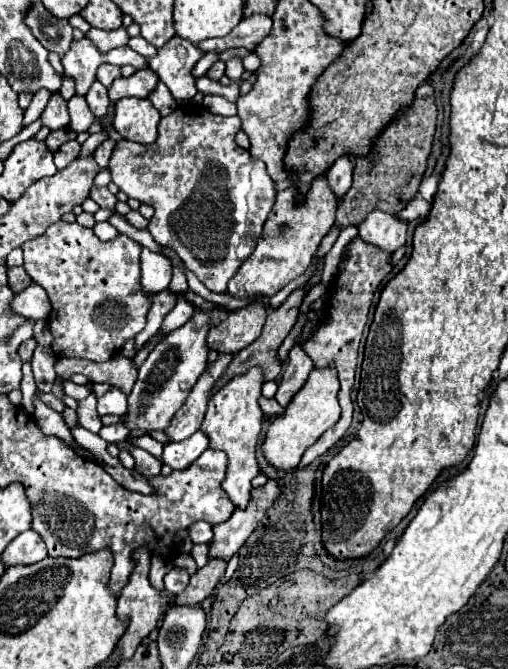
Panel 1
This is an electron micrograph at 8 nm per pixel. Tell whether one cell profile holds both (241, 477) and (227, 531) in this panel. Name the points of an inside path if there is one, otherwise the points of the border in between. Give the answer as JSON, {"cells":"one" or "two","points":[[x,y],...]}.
{"cells":"two","points":[[235,508],[241,508],[242,510],[245,510],[248,507],[248,504],[251,500],[251,491],[253,489]]}

